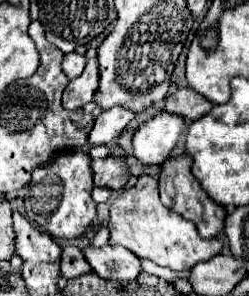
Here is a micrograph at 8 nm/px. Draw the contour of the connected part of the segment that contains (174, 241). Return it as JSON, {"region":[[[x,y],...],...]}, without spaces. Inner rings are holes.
{"region":[[[140,175],[136,185],[126,189],[114,199],[110,215],[110,245],[122,245],[142,259],[150,259],[160,267],[172,271],[184,271],[200,261],[208,261],[220,253],[222,243],[218,239],[200,239],[194,223],[182,215],[166,209],[158,195],[158,181],[148,175]]]}

